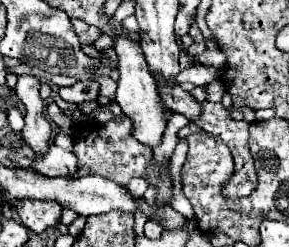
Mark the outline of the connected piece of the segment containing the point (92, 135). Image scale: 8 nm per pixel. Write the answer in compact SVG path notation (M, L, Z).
M124 113L114 117L112 121L98 125L98 127L88 127L88 125L76 125L74 129L74 155L80 161L80 169L76 175L100 175L106 179L112 179L120 185L128 185L132 177L144 177L146 175L146 165L152 161L152 149L142 145L134 135L132 135L132 121Z

